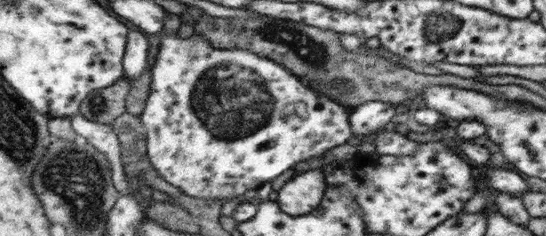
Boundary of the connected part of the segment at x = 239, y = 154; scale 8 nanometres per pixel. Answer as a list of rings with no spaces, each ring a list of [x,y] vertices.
[[[177,32],[169,35],[161,34],[157,60],[153,68],[150,69],[152,73],[150,94],[139,116],[142,119],[142,125],[147,136],[147,155],[153,167],[165,181],[178,187],[188,196],[203,200],[215,200],[219,196],[226,198],[231,195],[241,195],[245,191],[249,191],[249,189],[257,190],[273,177],[277,177],[281,173],[285,173],[287,169],[291,169],[293,165],[297,165],[299,161],[323,155],[327,150],[350,141],[353,134],[350,129],[350,111],[347,111],[341,103],[331,99],[324,93],[307,87],[307,83],[301,77],[296,76],[286,66],[279,64],[274,59],[261,57],[259,54],[246,49],[215,48],[215,46],[211,45],[211,42],[207,41],[207,38],[201,36],[193,35],[183,39]]]

